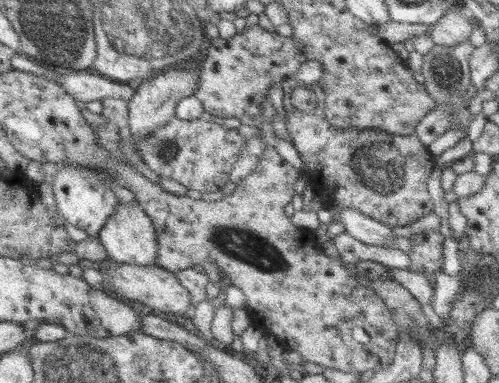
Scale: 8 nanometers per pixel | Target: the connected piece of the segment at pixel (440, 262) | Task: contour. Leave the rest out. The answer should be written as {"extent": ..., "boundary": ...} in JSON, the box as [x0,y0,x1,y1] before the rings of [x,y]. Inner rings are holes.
{"extent":[408,230,446,289],"boundary":[[[428,230],[411,237],[414,246],[408,253],[412,258],[412,265],[408,270],[426,276],[435,289],[437,288],[435,278],[439,277],[446,264],[444,260],[446,258],[444,256],[446,238],[441,230]]]}

